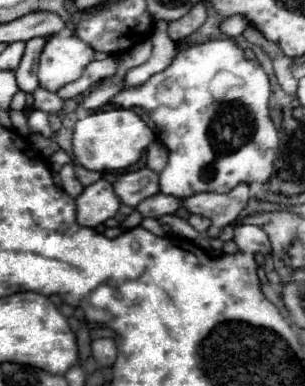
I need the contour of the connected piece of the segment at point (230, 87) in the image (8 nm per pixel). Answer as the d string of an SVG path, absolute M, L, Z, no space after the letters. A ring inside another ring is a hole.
M223 38L179 52L163 72L151 76L145 84L119 90L113 96L113 104L121 108L141 108L155 122L157 136L169 152L169 162L159 174L161 192L177 198L189 198L197 192L229 192L241 182L263 184L271 178L279 138L277 128L269 118L269 96L271 84L261 64L247 60L233 40ZM163 84L177 84L177 104L171 106L171 102L165 100L171 92L163 92Z

